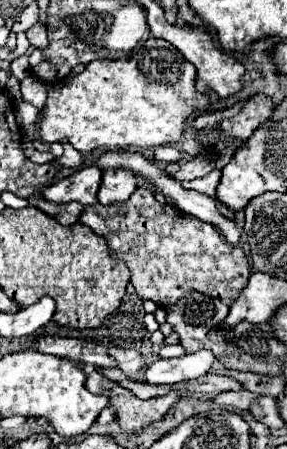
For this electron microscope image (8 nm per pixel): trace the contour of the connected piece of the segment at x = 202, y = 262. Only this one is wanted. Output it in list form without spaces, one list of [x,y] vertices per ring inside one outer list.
[[[137,187],[131,199],[123,203],[95,203],[85,207],[81,223],[107,237],[109,249],[119,259],[125,259],[131,269],[131,285],[137,295],[159,307],[175,305],[193,291],[231,305],[251,275],[243,249],[239,245],[229,245],[215,225],[187,215],[173,205],[161,205],[145,187]]]

